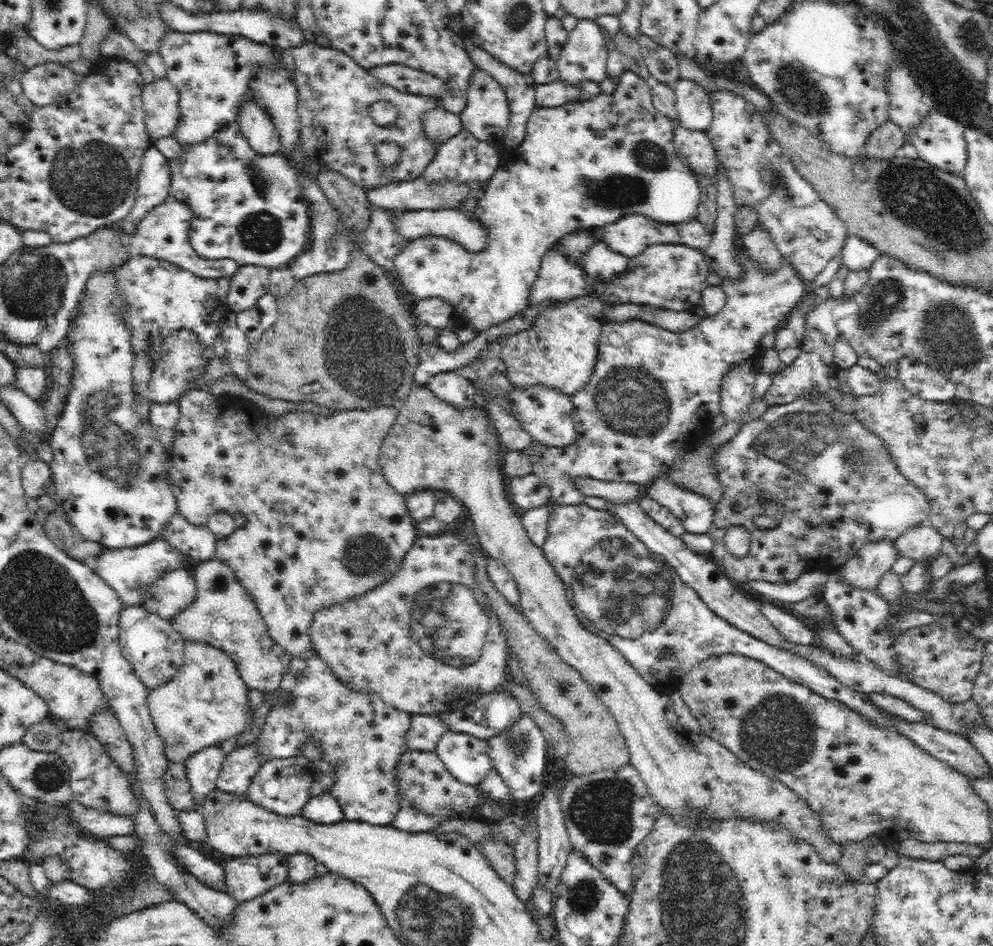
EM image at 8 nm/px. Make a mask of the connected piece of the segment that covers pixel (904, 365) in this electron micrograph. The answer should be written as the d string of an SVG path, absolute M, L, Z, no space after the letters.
M908 357L898 360L897 365L898 380L904 385L904 389L912 394L936 402L946 402L955 398L957 385L944 375L944 371L932 369Z

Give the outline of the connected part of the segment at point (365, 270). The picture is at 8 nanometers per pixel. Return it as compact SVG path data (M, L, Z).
M354 249L346 268L332 272L320 272L320 274L312 274L306 276L302 280L295 282L294 288L286 295L277 299L278 319L277 322L264 332L263 338L256 344L252 345L249 351L250 358L248 361L249 370L246 385L252 388L254 392L269 396L273 399L280 399L288 402L306 402L315 403L328 409L336 411L369 409L375 406L391 406L396 400L406 400L412 388L414 388L414 374L419 366L420 357L416 356L421 350L422 344L415 328L415 317L411 317L400 304L397 295L397 288L384 269L372 259L368 259L368 255L362 252L362 249Z

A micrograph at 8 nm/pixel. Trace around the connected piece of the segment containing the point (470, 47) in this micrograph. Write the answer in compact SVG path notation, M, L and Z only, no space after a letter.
M469 38L464 40L464 47L466 47L468 58L474 63L474 66L484 69L488 74L492 75L494 80L500 83L500 86L504 89L506 99L508 99L508 107L510 107L510 125L506 128L506 134L504 134L504 138L501 138L500 145L517 147L523 141L530 114L537 107L535 103L537 82L531 74L520 74L517 70L512 70L512 67L506 66L497 58L494 58L487 50L474 46Z

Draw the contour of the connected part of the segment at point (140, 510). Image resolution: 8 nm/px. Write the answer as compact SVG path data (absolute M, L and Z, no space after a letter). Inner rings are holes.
M96 270L84 286L80 298L81 312L77 320L72 321L75 326L70 328L66 338L73 349L73 386L56 428L51 432L51 440L48 441L54 453L49 464L52 485L68 521L86 540L99 542L108 548L137 547L161 538L161 532L170 517L178 511L177 498L166 473L169 452L150 435L149 421L144 422L134 411L139 403L138 399L134 399L133 391L135 353L132 335L128 333L128 327L122 319L128 301L124 301L123 292L117 290L116 279L114 270Z

